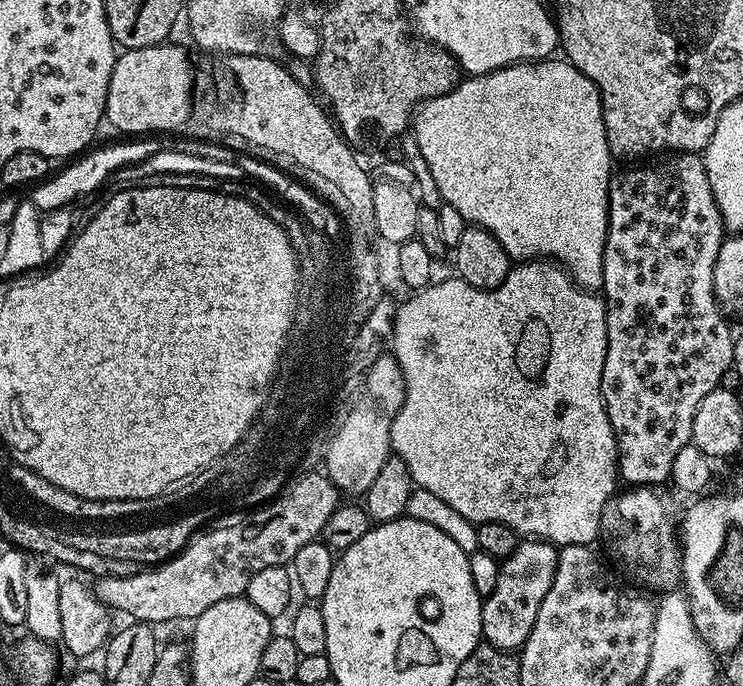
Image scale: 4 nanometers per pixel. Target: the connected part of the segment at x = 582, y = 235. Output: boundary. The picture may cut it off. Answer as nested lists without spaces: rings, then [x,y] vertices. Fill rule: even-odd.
[[[544,58],[539,62],[521,62],[510,64],[507,68],[499,68],[493,72],[486,72],[483,76],[469,75],[468,80],[457,83],[455,86],[441,91],[441,96],[429,95],[415,109],[410,120],[412,140],[416,143],[416,152],[432,179],[438,195],[444,199],[443,203],[449,208],[458,210],[469,225],[484,228],[500,243],[503,251],[512,258],[551,258],[557,265],[563,266],[573,281],[579,285],[583,280],[590,282],[592,278],[592,262],[596,256],[596,244],[603,244],[604,233],[608,231],[608,160],[610,149],[608,138],[603,126],[600,113],[600,94],[596,85],[587,80],[575,66],[564,58],[552,60]],[[571,224],[580,224],[584,232],[572,232]]]

